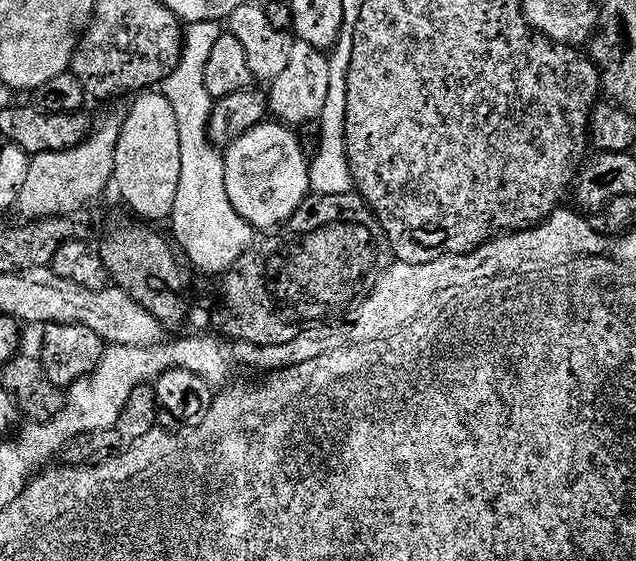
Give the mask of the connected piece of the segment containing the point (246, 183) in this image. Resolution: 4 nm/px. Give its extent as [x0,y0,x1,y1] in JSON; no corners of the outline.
[223,121,309,233]

